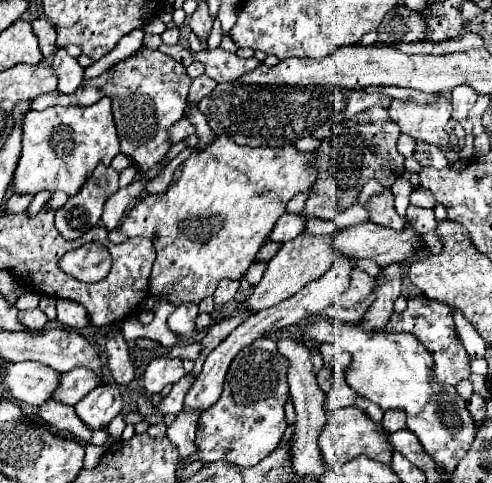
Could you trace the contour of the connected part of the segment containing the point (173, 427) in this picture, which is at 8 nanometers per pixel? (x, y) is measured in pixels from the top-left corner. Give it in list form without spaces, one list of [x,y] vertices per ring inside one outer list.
[[[182,410],[166,430],[170,442],[176,444],[176,448],[180,450],[180,458],[196,452],[194,438],[198,428],[198,418],[200,418],[200,410]]]

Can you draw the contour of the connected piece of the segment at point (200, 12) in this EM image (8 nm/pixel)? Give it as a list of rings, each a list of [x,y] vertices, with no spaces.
[[[200,2],[196,14],[190,18],[190,28],[206,48],[206,42],[208,42],[208,36],[210,36],[210,30],[212,30],[212,18],[210,18],[208,6],[204,2]]]

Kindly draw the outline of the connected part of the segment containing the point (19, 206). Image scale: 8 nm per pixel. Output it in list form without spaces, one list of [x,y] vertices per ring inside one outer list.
[[[12,194],[8,200],[6,200],[6,212],[24,212],[30,202],[32,202],[32,194],[28,196],[20,196],[20,194]]]

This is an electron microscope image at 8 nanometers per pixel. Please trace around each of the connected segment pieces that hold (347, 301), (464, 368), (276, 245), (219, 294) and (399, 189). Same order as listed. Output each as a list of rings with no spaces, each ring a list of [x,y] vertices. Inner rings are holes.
[[[352,268],[350,274],[350,286],[344,294],[340,294],[334,304],[342,306],[342,308],[352,308],[354,304],[358,304],[362,298],[366,298],[370,292],[374,290],[374,278],[368,276],[366,272],[362,272],[360,268]]]
[[[414,298],[408,300],[408,306],[404,312],[394,312],[390,318],[388,332],[408,332],[418,338],[418,342],[432,354],[434,358],[434,378],[438,384],[452,384],[456,386],[458,382],[468,379],[470,376],[470,364],[468,364],[468,354],[464,346],[456,342],[456,326],[452,318],[452,308],[448,304],[436,302],[436,300],[422,300]]]
[[[266,242],[256,254],[256,262],[270,262],[278,254],[280,248],[282,248],[282,242]]]
[[[222,280],[214,292],[214,302],[216,304],[226,304],[228,300],[234,298],[234,294],[238,292],[240,282],[238,280]]]
[[[398,178],[390,190],[392,190],[392,194],[394,194],[394,206],[396,206],[396,212],[398,212],[400,218],[404,218],[404,216],[406,216],[406,208],[408,208],[408,204],[410,204],[410,192],[412,192],[412,186],[410,186],[408,180]]]

